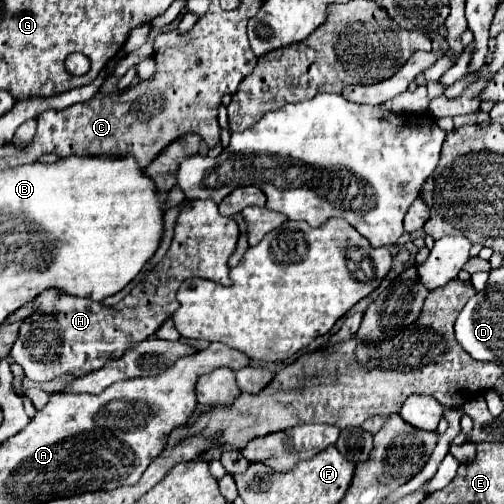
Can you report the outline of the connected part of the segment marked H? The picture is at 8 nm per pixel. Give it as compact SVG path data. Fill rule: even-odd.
M187 201L179 213L175 235L163 261L117 305L101 307L97 301L71 297L57 289L41 293L33 301L37 311L19 329L19 337L11 349L13 361L23 367L31 381L51 381L61 375L83 377L101 369L109 359L119 359L129 347L155 335L177 309L175 293L185 279L201 277L229 285L227 261L235 251L237 237L237 223L231 217L223 217L213 201Z

